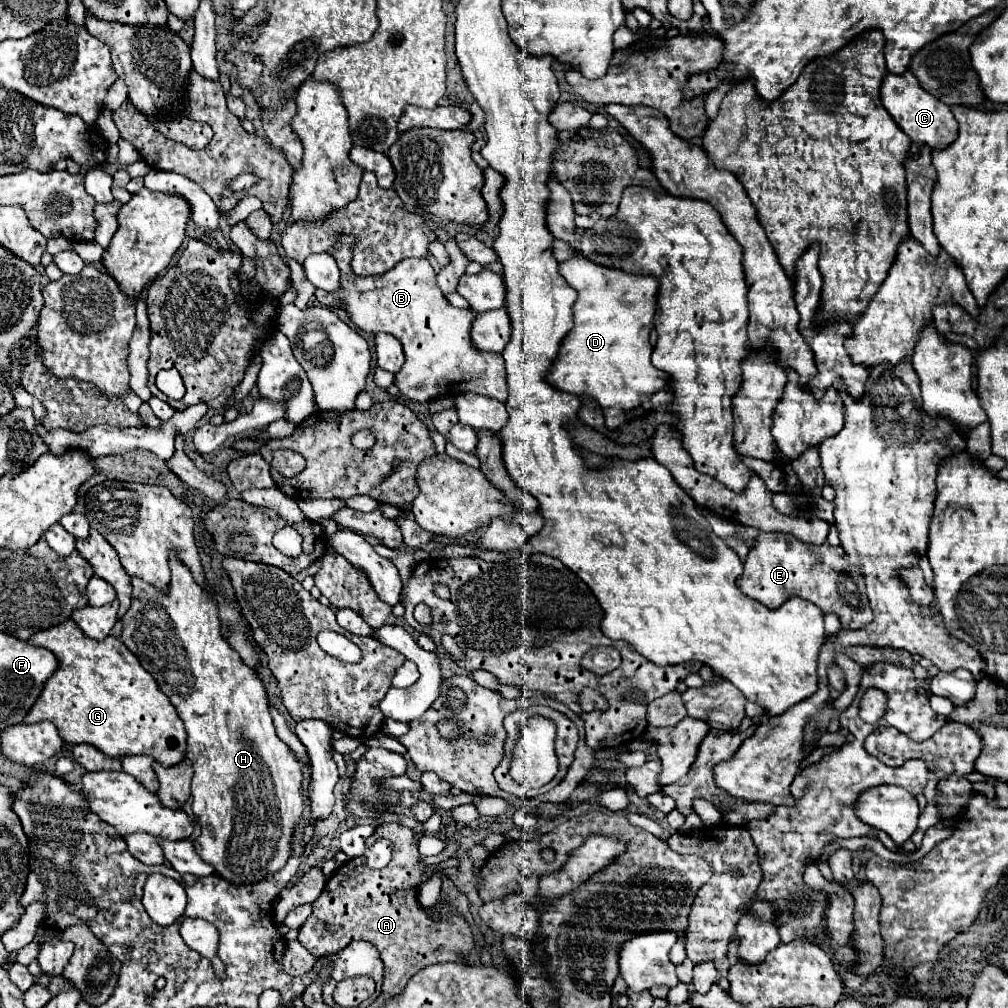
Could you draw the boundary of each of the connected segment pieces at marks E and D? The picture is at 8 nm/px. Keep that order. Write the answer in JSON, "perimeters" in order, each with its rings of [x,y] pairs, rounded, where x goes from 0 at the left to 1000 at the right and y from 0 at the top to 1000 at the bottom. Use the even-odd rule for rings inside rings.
{"perimeters":[[[[753,529],[739,555],[737,570],[731,574],[731,582],[745,594],[759,602],[773,602],[781,592],[791,590],[809,598],[816,608],[830,608],[834,618],[852,624],[866,614],[862,596],[852,586],[834,586],[830,568],[854,568],[854,563],[842,559],[840,549],[834,543],[826,543],[820,537],[814,541],[799,541],[785,529]]],[[[580,255],[559,259],[555,269],[574,289],[574,295],[568,303],[568,328],[559,336],[543,378],[555,388],[588,394],[598,406],[602,424],[612,426],[612,422],[640,412],[646,406],[644,394],[660,386],[664,378],[664,372],[646,360],[644,330],[650,324],[654,279],[648,273],[600,267]]]]}

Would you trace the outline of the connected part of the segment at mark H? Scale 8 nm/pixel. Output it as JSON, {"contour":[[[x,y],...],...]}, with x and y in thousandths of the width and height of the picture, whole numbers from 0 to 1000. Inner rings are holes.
{"contour":[[[174,547],[168,549],[168,561],[170,561],[170,576],[168,576],[168,584],[166,586],[158,586],[152,584],[152,580],[140,576],[138,572],[132,572],[132,588],[130,588],[130,602],[124,608],[124,612],[120,614],[122,618],[122,630],[120,636],[130,644],[130,648],[136,650],[138,658],[142,660],[144,666],[148,666],[152,670],[152,674],[158,678],[158,684],[168,691],[168,695],[172,697],[172,701],[176,703],[176,709],[180,711],[180,715],[184,717],[186,723],[186,753],[191,755],[191,781],[189,781],[189,791],[191,791],[191,807],[197,813],[199,818],[199,828],[191,834],[191,840],[195,844],[195,848],[213,860],[213,866],[219,868],[221,872],[225,872],[227,876],[233,878],[251,878],[257,876],[259,872],[265,872],[269,868],[273,868],[289,850],[291,844],[291,832],[293,832],[293,820],[295,816],[301,813],[301,803],[303,803],[303,795],[301,795],[301,763],[299,757],[295,755],[293,747],[275,731],[273,721],[271,721],[271,713],[269,713],[269,697],[267,697],[267,689],[263,684],[261,674],[257,672],[257,668],[247,662],[241,660],[237,648],[227,640],[227,636],[223,636],[223,632],[219,632],[219,614],[217,614],[217,600],[215,594],[207,588],[207,582],[195,580],[195,576],[191,574],[189,564],[178,555],[178,551]]]}

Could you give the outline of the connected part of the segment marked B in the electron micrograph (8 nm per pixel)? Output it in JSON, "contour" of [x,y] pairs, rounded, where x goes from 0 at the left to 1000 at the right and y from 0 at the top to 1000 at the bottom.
{"contour":[[[404,256],[379,273],[362,275],[356,281],[356,289],[314,289],[313,295],[324,305],[334,305],[340,299],[342,309],[358,328],[384,328],[398,338],[402,346],[402,366],[392,372],[392,382],[408,398],[426,400],[434,394],[449,394],[453,386],[447,384],[451,382],[455,382],[455,386],[459,382],[459,390],[467,388],[497,400],[503,398],[497,350],[477,350],[469,342],[465,328],[471,311],[445,303],[432,281],[432,269],[423,256]]]}

